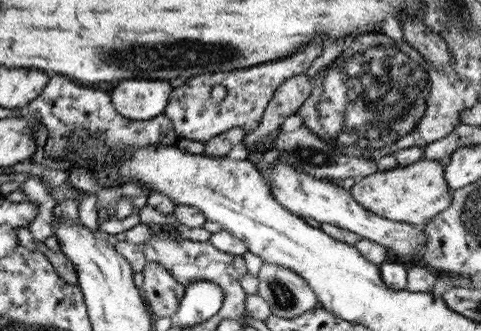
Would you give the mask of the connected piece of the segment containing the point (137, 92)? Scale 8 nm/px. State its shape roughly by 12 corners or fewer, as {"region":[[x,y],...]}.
{"region":[[119,80],[113,109],[128,120],[163,114],[165,80]]}

